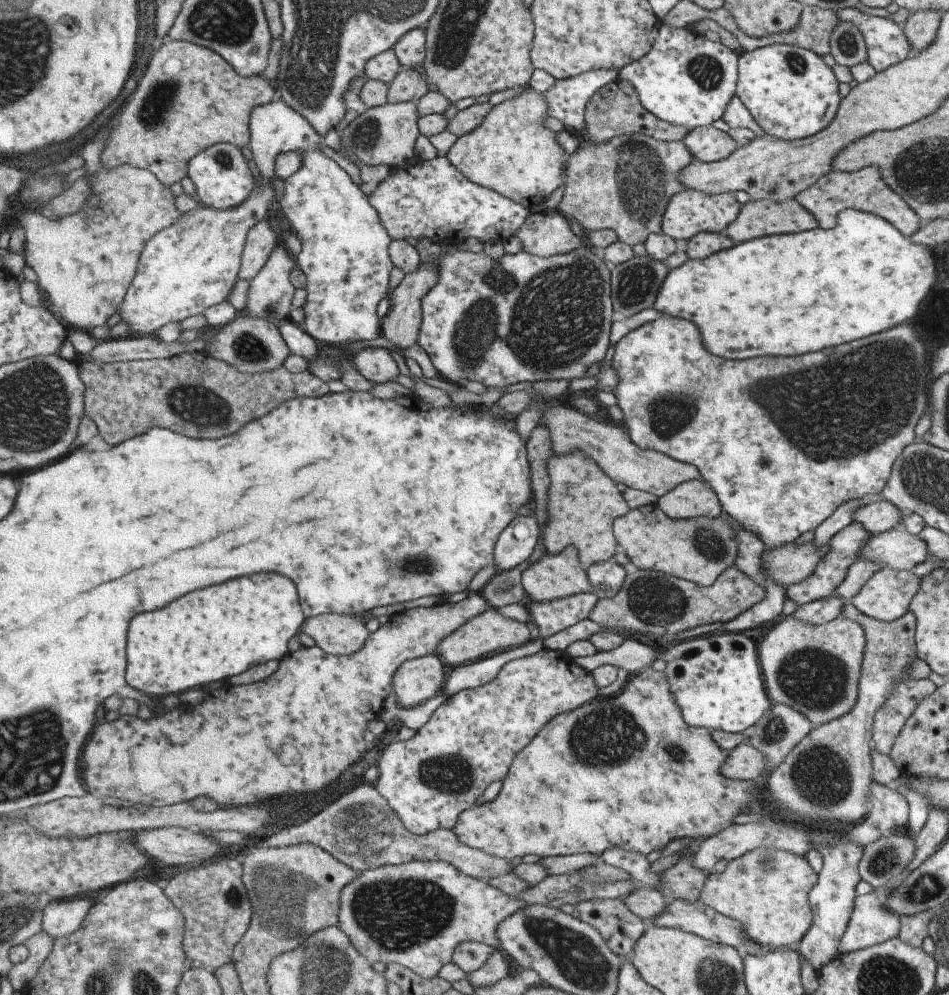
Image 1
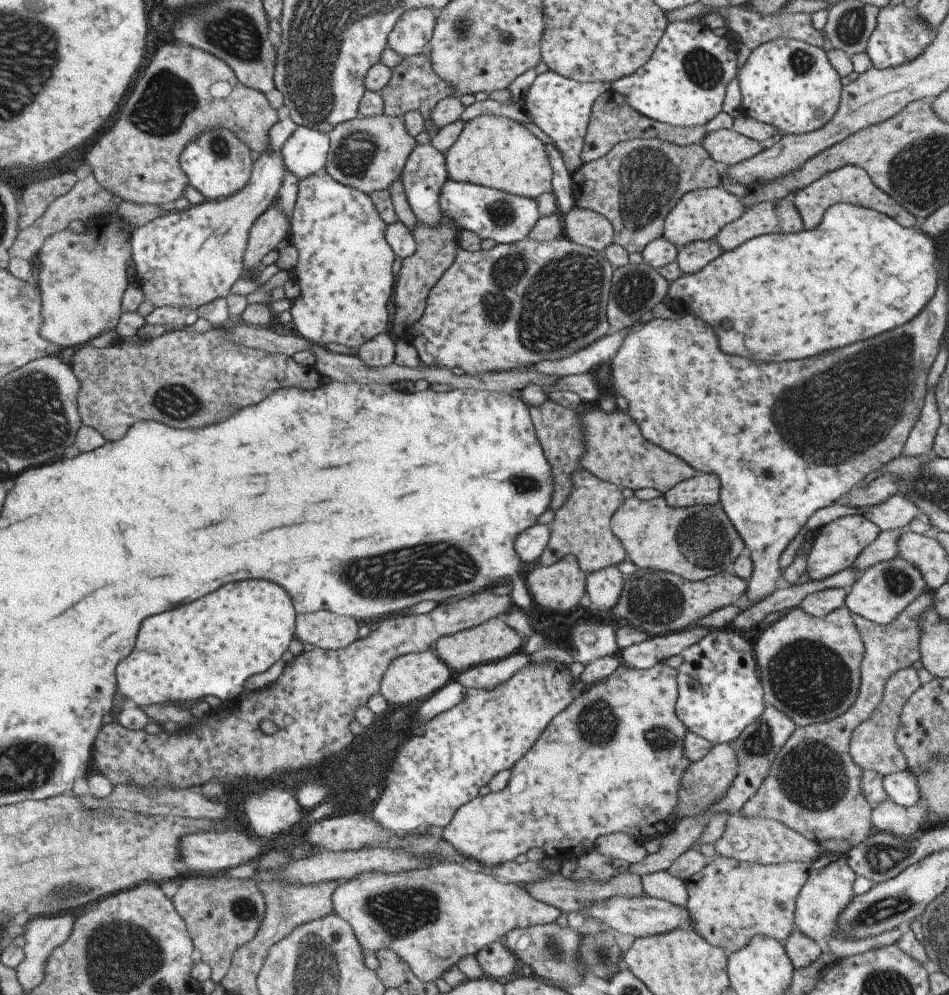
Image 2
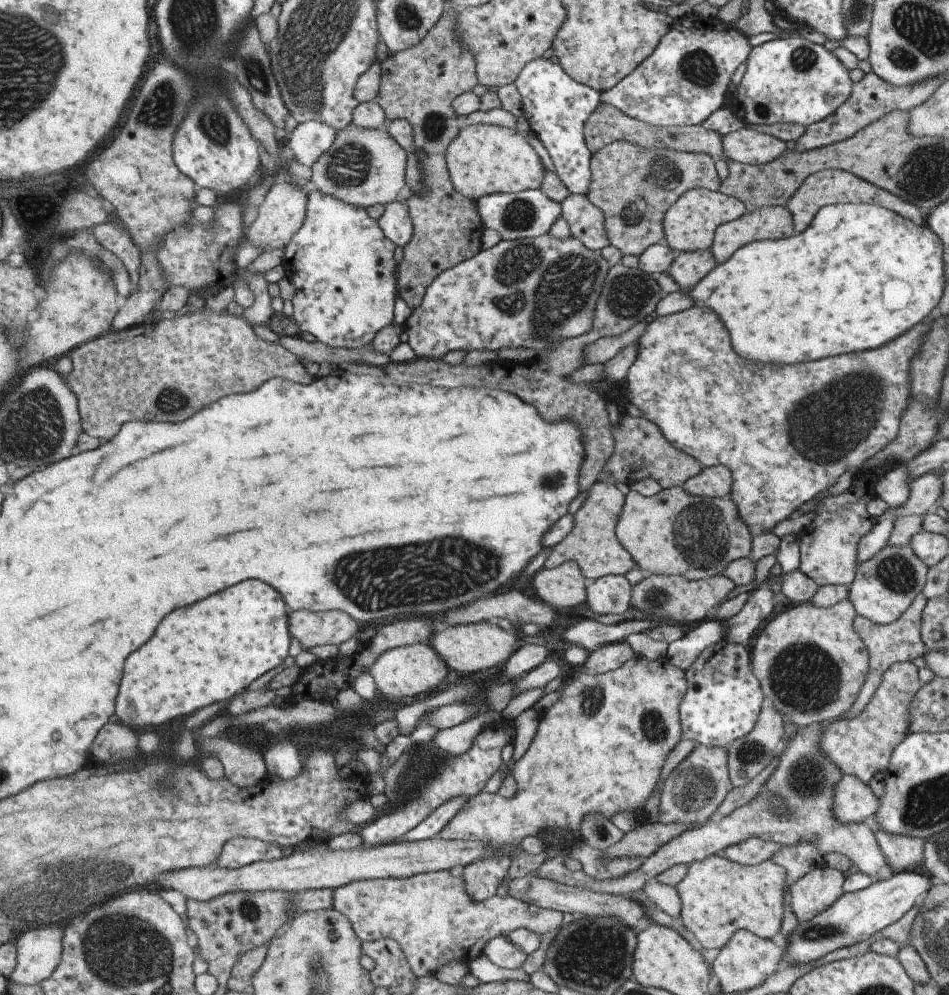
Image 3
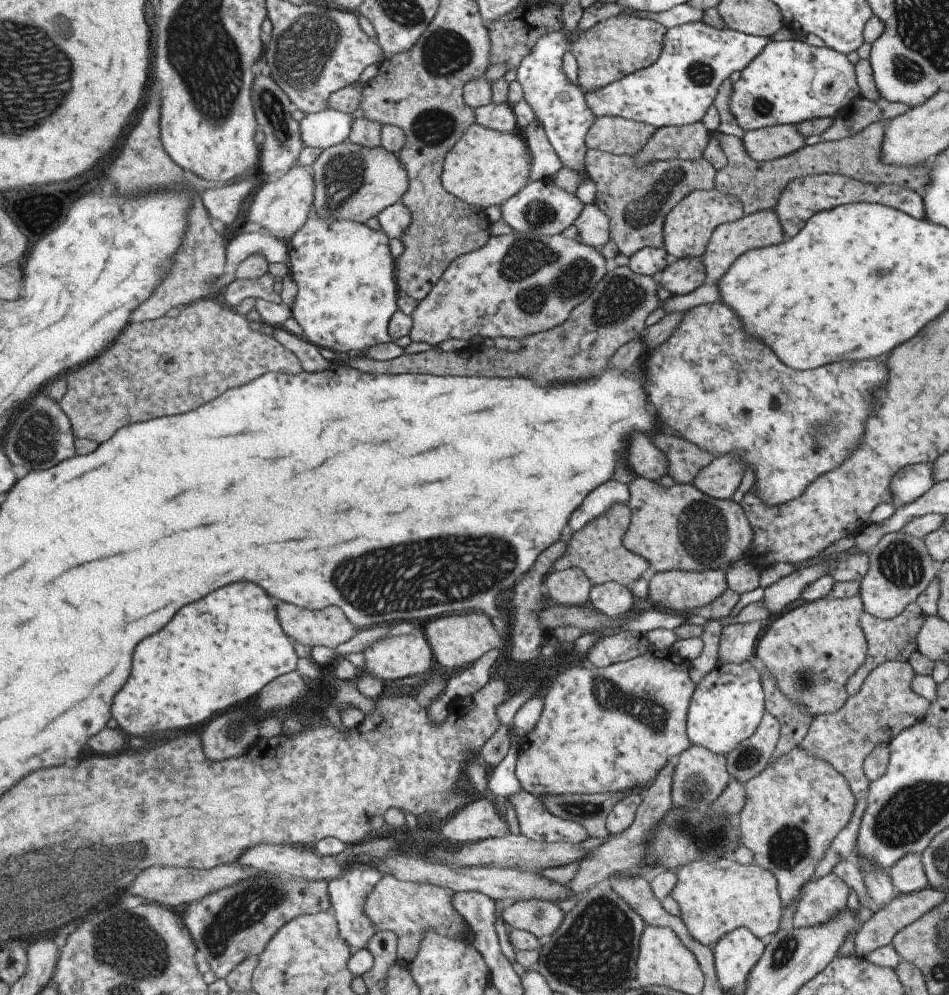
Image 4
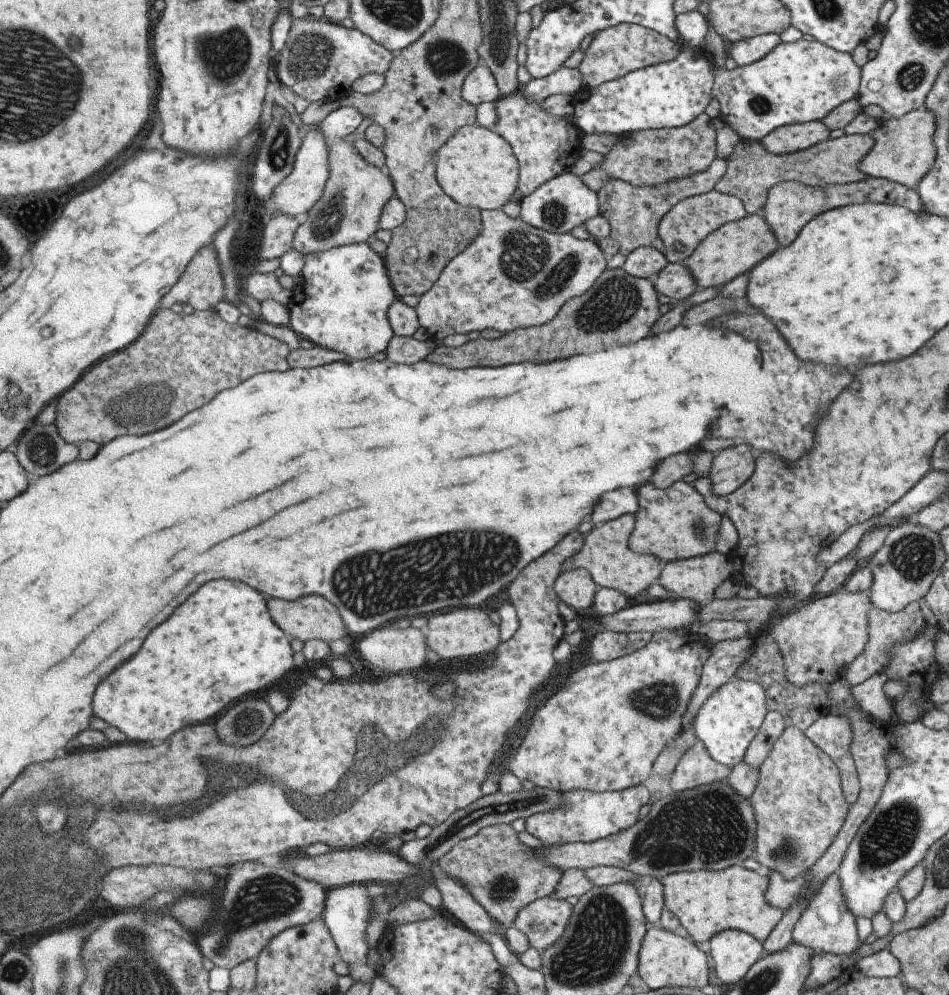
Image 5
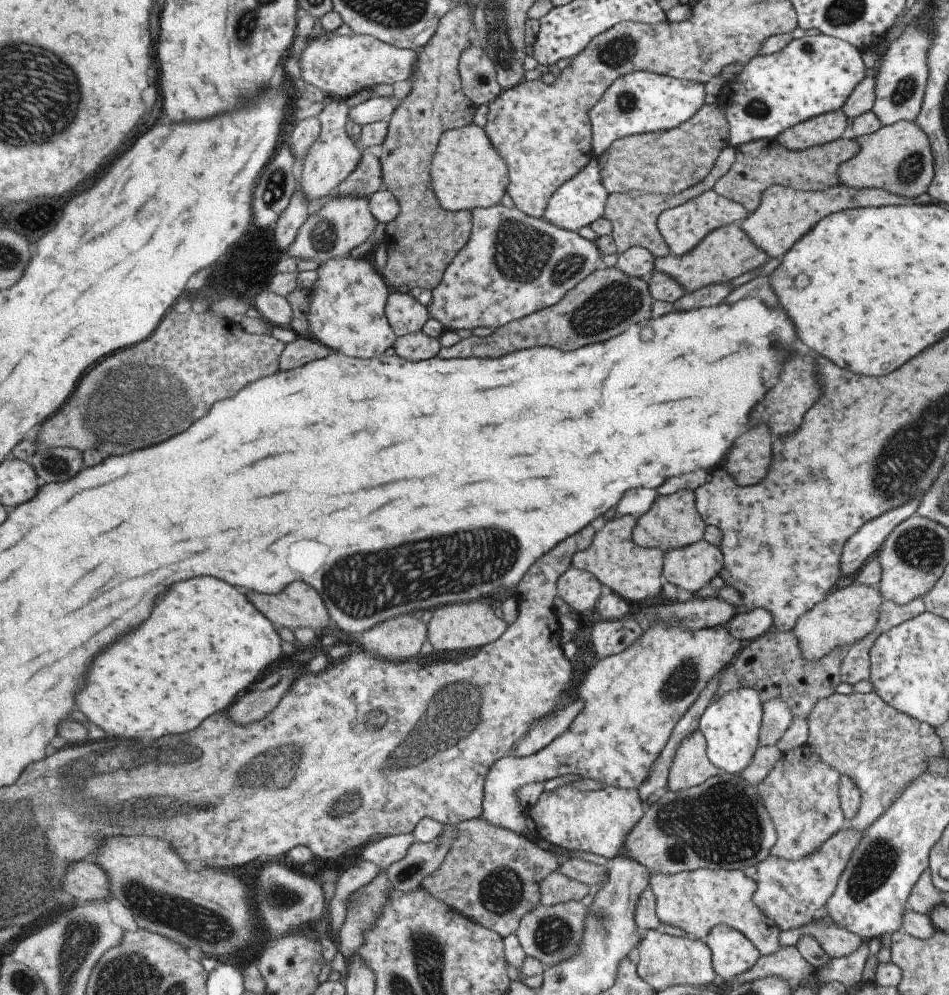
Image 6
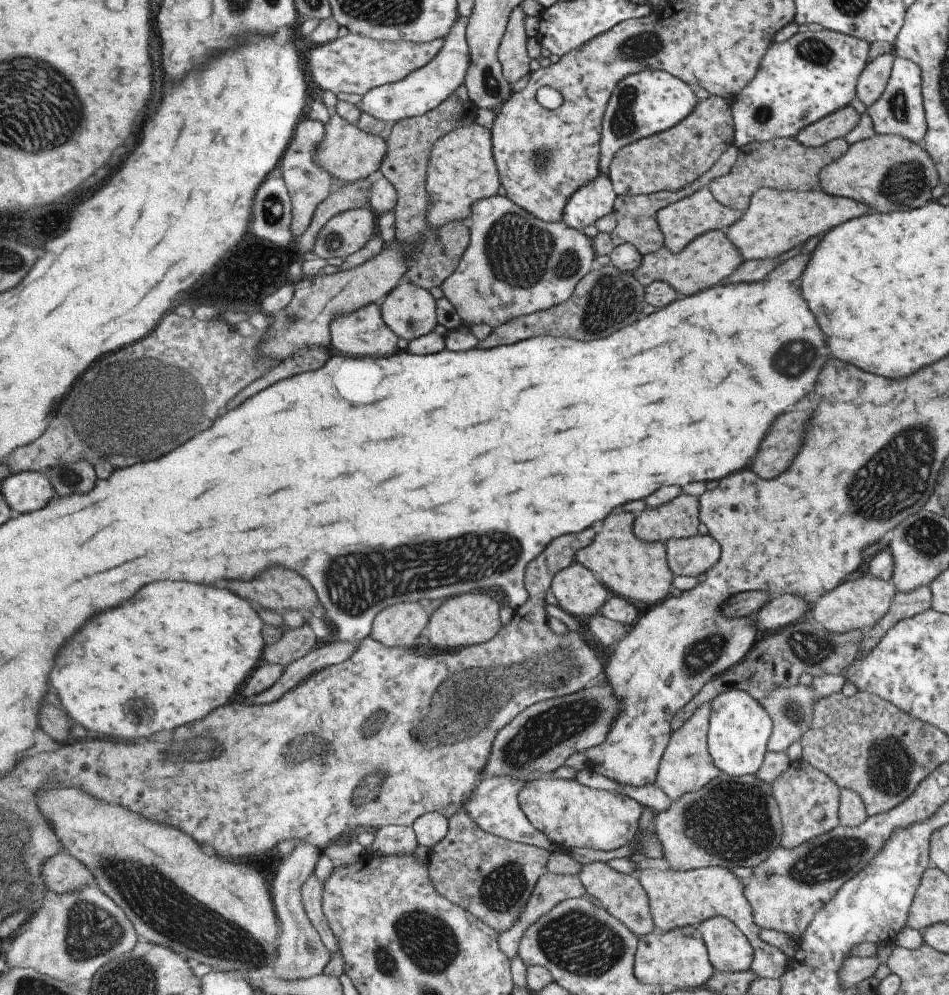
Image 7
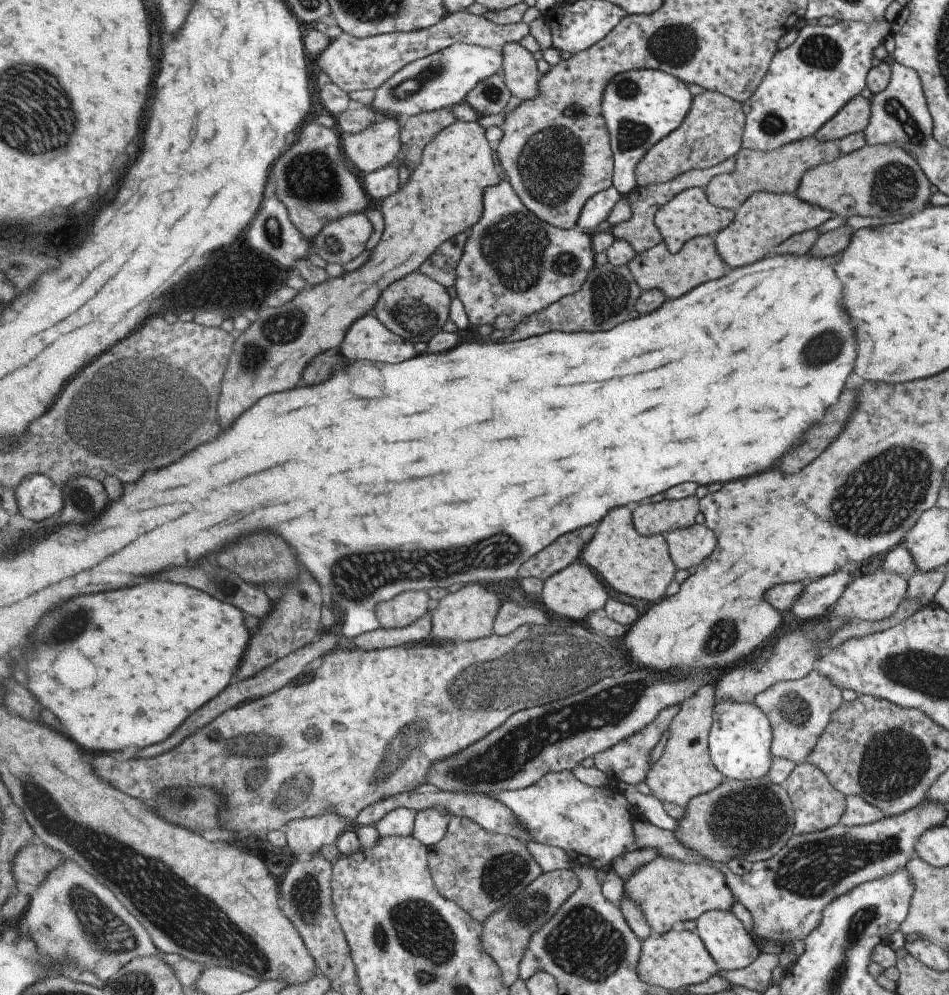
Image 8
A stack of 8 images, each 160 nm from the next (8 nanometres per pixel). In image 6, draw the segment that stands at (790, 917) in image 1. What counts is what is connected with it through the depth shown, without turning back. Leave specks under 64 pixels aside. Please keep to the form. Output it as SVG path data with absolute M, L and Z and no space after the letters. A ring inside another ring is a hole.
M696 869L669 875L654 873L649 880L649 890L655 898L655 914L660 926L677 927L704 941L707 932L715 924L727 924L745 936L759 956L769 956L779 950L779 930L751 902L754 889L754 880L739 870Z

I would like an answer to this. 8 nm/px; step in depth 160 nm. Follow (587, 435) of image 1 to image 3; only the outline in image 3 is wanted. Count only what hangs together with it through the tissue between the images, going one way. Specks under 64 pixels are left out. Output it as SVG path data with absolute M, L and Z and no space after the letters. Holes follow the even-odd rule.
M623 415L616 427L611 426L613 448L606 460L604 472L609 472L613 484L626 485L637 480L655 480L662 489L680 487L688 478L695 476L701 470L700 464L684 452L673 448L665 440L655 424L639 418L639 416Z

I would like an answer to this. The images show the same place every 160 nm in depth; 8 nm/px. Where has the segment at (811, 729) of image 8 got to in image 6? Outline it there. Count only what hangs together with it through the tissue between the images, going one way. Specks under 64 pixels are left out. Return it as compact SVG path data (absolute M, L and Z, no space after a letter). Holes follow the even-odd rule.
M771 698L768 702L763 703L759 745L763 747L775 746L787 731L793 718L793 712L783 700Z

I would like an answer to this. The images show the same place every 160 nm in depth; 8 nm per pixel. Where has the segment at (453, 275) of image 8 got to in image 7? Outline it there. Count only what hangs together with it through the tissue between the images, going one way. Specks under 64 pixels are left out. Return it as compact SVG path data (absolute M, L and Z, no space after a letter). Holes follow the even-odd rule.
M463 84L439 108L435 108L423 116L407 118L407 120L395 123L388 138L389 152L385 154L380 175L387 178L398 193L398 206L394 212L396 215L395 237L403 240L405 252L411 252L411 254L415 254L413 258L417 258L411 264L411 272L407 272L406 280L421 288L427 288L427 290L443 287L444 282L457 272L472 240L469 221L457 220L457 222L449 223L437 230L433 226L429 226L429 222L427 222L429 194L426 187L429 160L437 140L461 126L476 123L478 110L477 104L469 97L466 84Z

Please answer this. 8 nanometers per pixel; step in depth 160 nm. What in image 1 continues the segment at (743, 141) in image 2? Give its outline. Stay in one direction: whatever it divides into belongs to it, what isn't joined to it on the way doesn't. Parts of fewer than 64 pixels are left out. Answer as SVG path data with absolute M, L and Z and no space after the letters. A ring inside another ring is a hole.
M712 125L689 130L683 136L682 142L687 146L694 161L705 163L726 159L731 152L737 150L735 140L729 134L713 128Z

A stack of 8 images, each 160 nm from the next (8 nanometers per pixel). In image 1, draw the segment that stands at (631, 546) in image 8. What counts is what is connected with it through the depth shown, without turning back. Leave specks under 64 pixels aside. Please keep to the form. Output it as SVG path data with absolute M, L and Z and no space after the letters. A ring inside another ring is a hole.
M583 452L555 455L549 464L552 486L549 488L549 524L545 530L545 546L553 556L565 552L569 546L580 552L580 561L585 570L597 563L606 562L615 554L615 538L612 523L630 509L617 492L613 480L605 476L599 464Z

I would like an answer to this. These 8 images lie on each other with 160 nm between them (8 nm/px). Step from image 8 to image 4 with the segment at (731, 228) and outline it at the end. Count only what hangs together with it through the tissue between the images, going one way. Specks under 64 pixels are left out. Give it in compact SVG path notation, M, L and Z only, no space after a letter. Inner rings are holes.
M834 174L793 178L783 188L783 192L779 194L779 198L777 198L775 206L773 206L773 212L777 216L777 222L779 222L785 237L788 238L797 234L812 214L851 203L879 203L904 212L911 218L915 218L915 220L924 218L922 196L918 192L903 188L903 186L897 184L864 183L853 180L853 178L835 176Z

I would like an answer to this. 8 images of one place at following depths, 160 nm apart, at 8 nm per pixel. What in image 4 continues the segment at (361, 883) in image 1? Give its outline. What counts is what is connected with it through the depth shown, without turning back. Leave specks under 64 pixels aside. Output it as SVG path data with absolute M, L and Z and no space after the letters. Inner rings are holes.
M395 876L384 878L373 888L365 902L365 912L377 931L392 931L398 937L398 961L408 968L408 963L415 960L421 940L429 930L437 930L441 936L449 936L453 940L464 940L468 923L453 906L455 892L451 888L433 886L433 884L405 882ZM534 899L507 903L502 918L508 930L527 930L544 940L559 930L566 914L553 900Z

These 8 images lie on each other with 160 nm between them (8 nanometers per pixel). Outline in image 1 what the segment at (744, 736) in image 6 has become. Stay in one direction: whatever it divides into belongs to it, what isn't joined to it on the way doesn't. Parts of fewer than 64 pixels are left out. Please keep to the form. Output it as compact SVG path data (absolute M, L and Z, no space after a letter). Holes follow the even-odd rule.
M721 632L681 640L669 644L665 654L661 654L661 660L665 662L663 676L668 681L669 690L675 698L680 718L687 725L727 734L740 733L755 724L771 704L764 690L755 644L742 633Z

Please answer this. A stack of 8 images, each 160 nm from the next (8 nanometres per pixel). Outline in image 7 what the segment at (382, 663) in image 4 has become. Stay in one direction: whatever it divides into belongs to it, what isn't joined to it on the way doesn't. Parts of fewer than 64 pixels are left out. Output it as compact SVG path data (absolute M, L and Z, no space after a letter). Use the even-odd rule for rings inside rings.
M401 604L389 608L376 617L371 637L389 647L409 647L417 645L417 638L426 633L430 617L421 604Z

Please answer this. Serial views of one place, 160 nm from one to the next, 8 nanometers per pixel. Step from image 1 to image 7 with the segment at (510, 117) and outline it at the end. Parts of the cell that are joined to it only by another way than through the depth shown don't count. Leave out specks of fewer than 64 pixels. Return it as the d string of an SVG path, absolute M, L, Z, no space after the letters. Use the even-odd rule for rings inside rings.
M478 123L461 126L437 140L431 154L426 183L429 194L427 222L435 230L457 220L470 221L478 202L498 196L502 181L494 158L492 132L487 128Z

